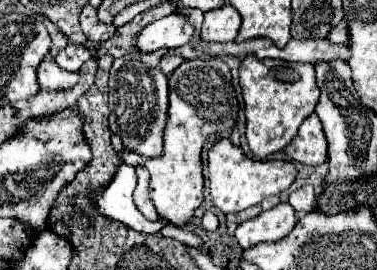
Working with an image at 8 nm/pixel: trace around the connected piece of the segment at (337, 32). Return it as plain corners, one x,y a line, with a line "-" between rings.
340,22
338,26
334,26
334,30
328,32
326,40
330,40
332,44
346,44
346,22

